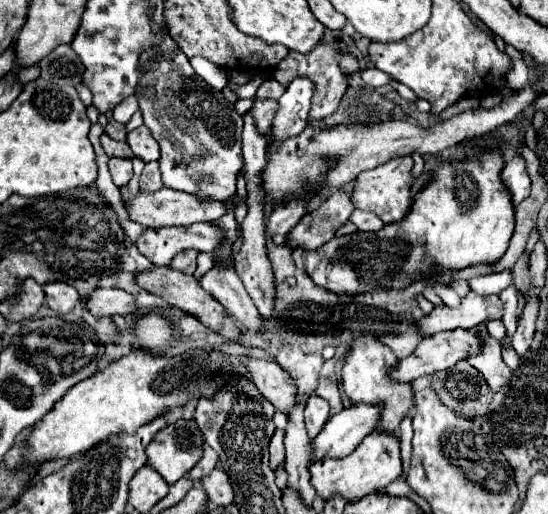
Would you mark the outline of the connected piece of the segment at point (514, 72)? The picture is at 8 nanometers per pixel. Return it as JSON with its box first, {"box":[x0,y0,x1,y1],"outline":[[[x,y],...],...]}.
{"box":[506,47,528,91],"outline":[[[506,47],[506,55],[508,55],[510,61],[512,61],[512,69],[510,69],[508,75],[506,75],[506,81],[508,81],[508,85],[510,85],[514,91],[518,91],[518,87],[522,87],[524,83],[528,83],[528,67],[526,67],[522,55],[520,55],[516,49]]]}

